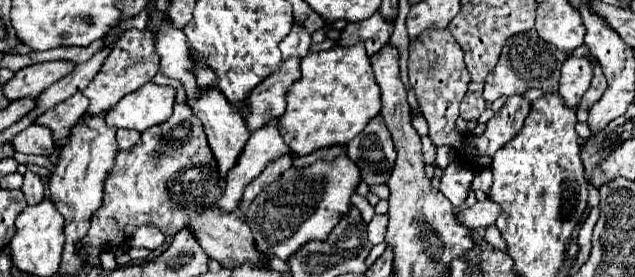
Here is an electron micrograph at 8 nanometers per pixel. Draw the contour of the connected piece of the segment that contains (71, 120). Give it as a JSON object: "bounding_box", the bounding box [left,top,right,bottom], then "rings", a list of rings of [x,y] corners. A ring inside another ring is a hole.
{"bounding_box":[34,92,88,140],"rings":[[[78,92],[78,94],[70,96],[68,100],[56,104],[54,108],[46,110],[44,114],[40,114],[34,120],[34,124],[50,128],[54,140],[58,140],[58,138],[64,138],[70,134],[72,126],[76,126],[80,122],[86,108],[88,108],[88,98],[82,92]]]}

